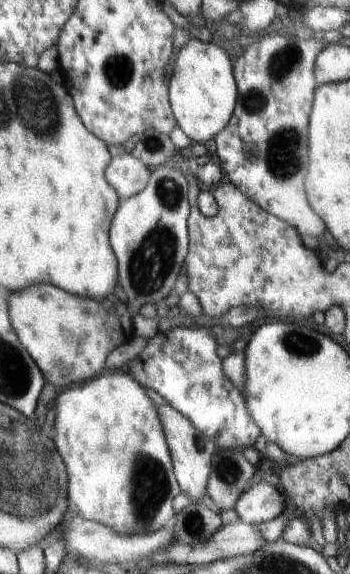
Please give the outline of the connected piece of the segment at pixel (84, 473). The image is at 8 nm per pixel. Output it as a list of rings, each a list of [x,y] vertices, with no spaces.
[[[117,372],[93,377],[81,385],[62,390],[57,397],[55,440],[68,464],[70,510],[121,535],[146,535],[171,527],[176,514],[172,507],[173,498],[181,491],[159,408],[145,392],[145,388],[129,374]]]

